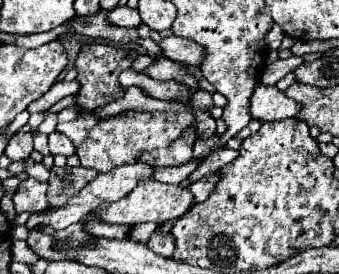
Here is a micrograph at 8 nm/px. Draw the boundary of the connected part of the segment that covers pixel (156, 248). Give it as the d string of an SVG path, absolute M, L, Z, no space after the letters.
M161 226L151 234L147 246L149 246L155 254L165 256L165 258L171 258L171 256L173 256L173 250L175 250L175 238L171 236L171 232L165 234L165 232L159 232L159 230L161 230Z

